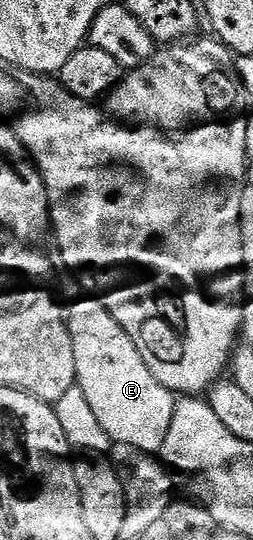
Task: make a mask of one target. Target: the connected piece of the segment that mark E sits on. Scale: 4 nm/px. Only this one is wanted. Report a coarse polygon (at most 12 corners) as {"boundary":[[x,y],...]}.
{"boundary":[[99,298],[67,308],[76,385],[113,444],[160,453],[178,397]]}

